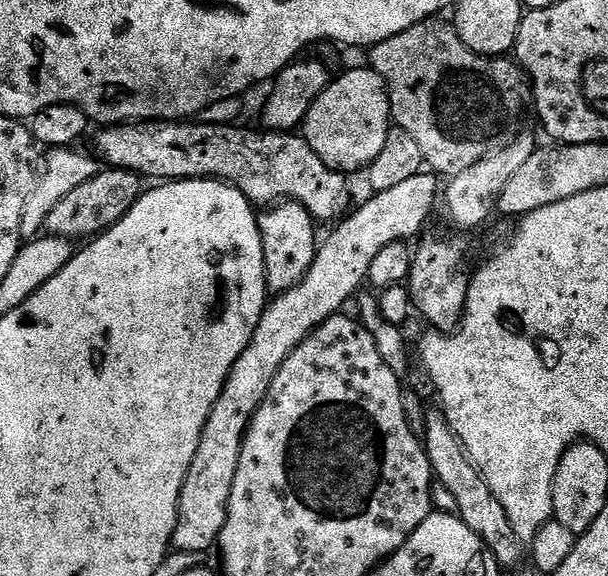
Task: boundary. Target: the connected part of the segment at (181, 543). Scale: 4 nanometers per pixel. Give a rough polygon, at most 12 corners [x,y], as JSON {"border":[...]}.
{"border":[[442,191],[375,192],[265,307],[202,429],[175,550],[213,550],[248,426],[290,353],[412,241]]}

